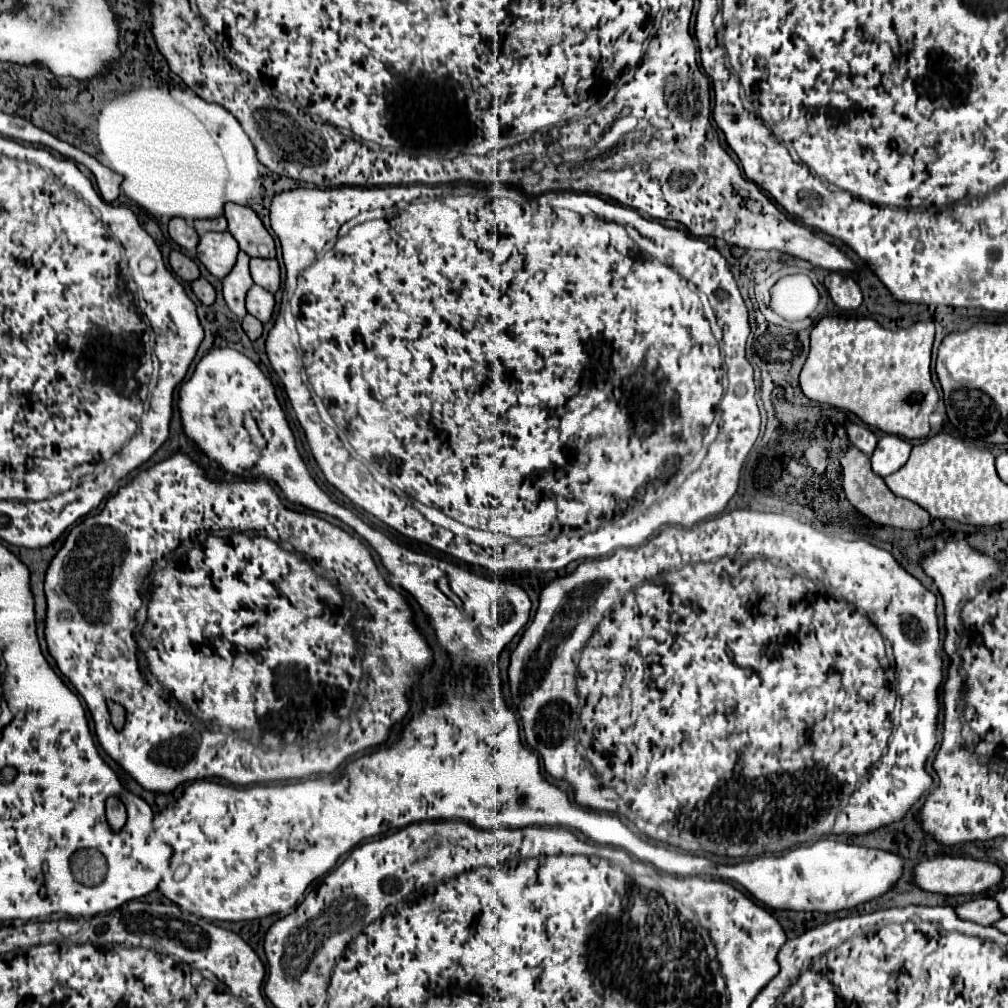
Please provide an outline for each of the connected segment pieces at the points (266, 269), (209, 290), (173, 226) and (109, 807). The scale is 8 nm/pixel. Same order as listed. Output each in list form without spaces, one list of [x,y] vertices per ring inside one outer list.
[[[252,258],[250,260],[250,274],[254,278],[254,284],[270,290],[276,294],[280,290],[282,278],[280,278],[280,266],[278,260],[266,260],[266,258]]]
[[[198,278],[196,282],[192,282],[192,292],[198,296],[198,300],[202,304],[210,306],[216,300],[216,290],[214,290],[214,286],[206,278]]]
[[[172,218],[168,224],[168,234],[178,246],[182,246],[188,252],[194,250],[198,246],[198,240],[200,240],[196,230],[184,218]]]
[[[109,797],[105,803],[106,818],[108,818],[108,824],[114,828],[114,830],[120,830],[124,826],[124,822],[127,820],[127,812],[124,804],[118,797]]]

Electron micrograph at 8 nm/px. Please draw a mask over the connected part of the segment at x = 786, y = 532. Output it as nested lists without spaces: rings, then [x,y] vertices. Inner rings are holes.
[[[732,510],[692,528],[666,526],[651,538],[638,547],[616,548],[608,558],[584,560],[572,574],[552,580],[540,592],[536,616],[510,654],[510,696],[520,712],[526,744],[542,756],[546,774],[568,782],[580,806],[620,814],[652,840],[686,852],[710,852],[728,858],[776,854],[828,834],[868,834],[902,820],[932,786],[926,760],[938,744],[938,690],[944,682],[936,596],[908,574],[890,552],[864,540],[846,542],[826,536],[784,514]],[[576,644],[582,644],[578,656]],[[576,700],[580,700],[578,726]],[[566,740],[574,742],[574,748]]]

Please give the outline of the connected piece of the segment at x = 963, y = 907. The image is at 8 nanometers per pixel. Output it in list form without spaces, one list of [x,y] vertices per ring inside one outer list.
[[[988,896],[960,904],[960,906],[956,906],[956,912],[962,920],[970,920],[970,922],[976,922],[976,924],[982,924],[982,926],[992,926],[994,922],[1004,918],[996,900],[992,900]]]

